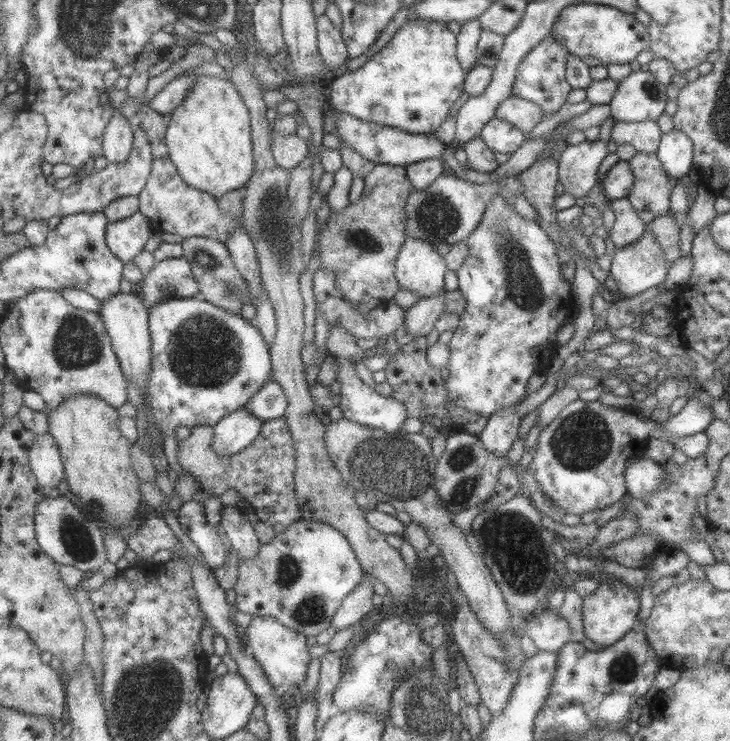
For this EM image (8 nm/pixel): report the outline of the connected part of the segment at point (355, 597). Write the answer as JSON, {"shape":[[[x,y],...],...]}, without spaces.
{"shape":[[[363,580],[363,584],[359,584],[359,588],[351,592],[350,596],[343,601],[339,613],[335,615],[331,626],[336,631],[344,630],[355,622],[361,622],[361,619],[367,617],[367,614],[373,611],[376,600],[375,588],[369,580]]]}

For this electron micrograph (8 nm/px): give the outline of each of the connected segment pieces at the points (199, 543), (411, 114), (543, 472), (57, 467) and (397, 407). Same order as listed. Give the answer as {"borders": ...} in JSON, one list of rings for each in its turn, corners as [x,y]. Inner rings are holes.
{"borders":[[[[195,499],[182,502],[179,507],[178,517],[176,518],[181,525],[181,529],[184,534],[199,548],[200,552],[205,558],[205,562],[216,570],[229,558],[230,552],[235,548],[230,548],[226,543],[226,540],[218,533],[218,528],[211,527],[211,524],[207,522],[207,516],[205,516],[205,507]]],[[[411,18],[362,67],[343,71],[334,81],[327,83],[332,106],[341,113],[413,134],[431,134],[447,120],[453,104],[466,92],[468,73],[458,57],[458,34],[451,32],[446,22]]],[[[576,399],[541,429],[527,469],[553,504],[563,508],[567,514],[581,516],[589,511],[601,510],[627,495],[626,462],[634,454],[642,452],[650,438],[668,442],[681,450],[686,458],[699,458],[710,441],[704,432],[674,437],[668,435],[662,423],[656,423],[650,417],[631,414],[623,407],[602,405],[597,400],[587,402]]],[[[39,434],[30,452],[34,473],[45,490],[57,488],[67,479],[66,466],[56,438],[51,434]]],[[[333,354],[333,358],[334,364],[338,367],[336,380],[341,388],[340,395],[342,397],[342,402],[340,406],[335,406],[335,408],[328,410],[330,422],[336,422],[344,416],[357,423],[383,429],[385,432],[398,434],[403,432],[402,428],[405,426],[408,417],[407,406],[395,397],[379,394],[379,392],[375,390],[375,387],[371,388],[371,386],[363,384],[359,376],[357,376],[356,364],[346,356],[341,357]]]]}

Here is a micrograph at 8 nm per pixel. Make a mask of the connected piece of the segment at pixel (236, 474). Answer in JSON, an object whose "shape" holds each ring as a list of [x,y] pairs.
{"shape":[[[286,416],[264,421],[262,434],[255,442],[245,451],[231,456],[223,456],[216,451],[215,435],[214,427],[197,425],[191,428],[189,437],[179,441],[179,464],[183,470],[196,476],[208,494],[221,495],[233,488],[255,510],[259,520],[271,526],[280,523],[289,527],[303,519],[296,493],[298,450]]]}

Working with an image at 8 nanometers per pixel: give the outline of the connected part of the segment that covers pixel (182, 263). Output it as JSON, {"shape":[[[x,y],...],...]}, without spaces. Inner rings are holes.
{"shape":[[[169,258],[158,262],[143,280],[143,302],[155,306],[171,297],[191,298],[201,295],[199,281],[191,262],[182,258]]]}

